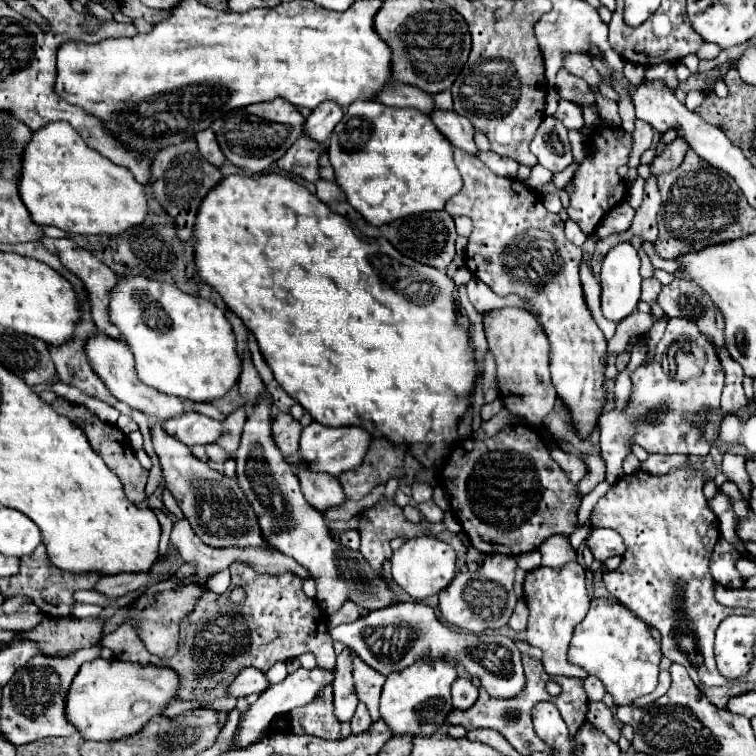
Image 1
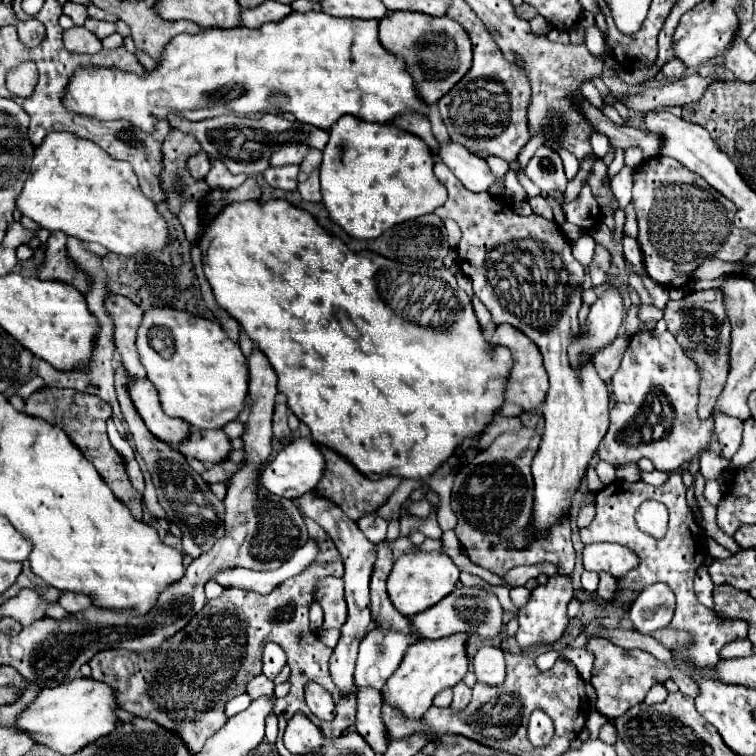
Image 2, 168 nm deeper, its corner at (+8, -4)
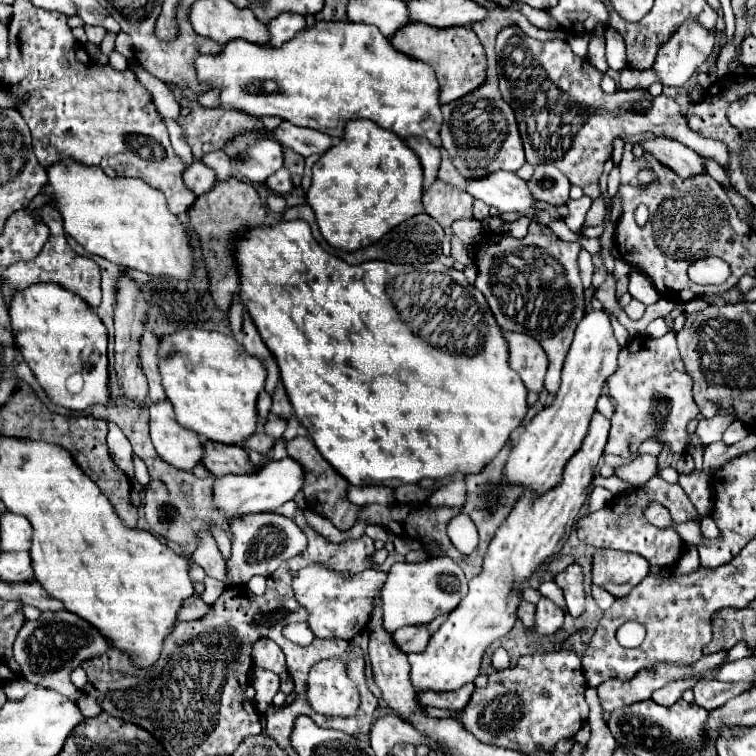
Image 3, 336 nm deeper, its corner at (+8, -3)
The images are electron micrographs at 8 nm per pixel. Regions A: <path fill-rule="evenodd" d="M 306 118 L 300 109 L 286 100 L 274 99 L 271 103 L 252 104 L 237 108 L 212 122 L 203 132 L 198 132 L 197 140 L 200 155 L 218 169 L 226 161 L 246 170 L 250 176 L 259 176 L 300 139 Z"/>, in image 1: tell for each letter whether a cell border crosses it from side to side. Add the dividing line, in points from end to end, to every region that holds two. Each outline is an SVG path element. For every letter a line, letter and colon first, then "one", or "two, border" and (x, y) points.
A: two, border (209, 126), (220, 151), (227, 160)

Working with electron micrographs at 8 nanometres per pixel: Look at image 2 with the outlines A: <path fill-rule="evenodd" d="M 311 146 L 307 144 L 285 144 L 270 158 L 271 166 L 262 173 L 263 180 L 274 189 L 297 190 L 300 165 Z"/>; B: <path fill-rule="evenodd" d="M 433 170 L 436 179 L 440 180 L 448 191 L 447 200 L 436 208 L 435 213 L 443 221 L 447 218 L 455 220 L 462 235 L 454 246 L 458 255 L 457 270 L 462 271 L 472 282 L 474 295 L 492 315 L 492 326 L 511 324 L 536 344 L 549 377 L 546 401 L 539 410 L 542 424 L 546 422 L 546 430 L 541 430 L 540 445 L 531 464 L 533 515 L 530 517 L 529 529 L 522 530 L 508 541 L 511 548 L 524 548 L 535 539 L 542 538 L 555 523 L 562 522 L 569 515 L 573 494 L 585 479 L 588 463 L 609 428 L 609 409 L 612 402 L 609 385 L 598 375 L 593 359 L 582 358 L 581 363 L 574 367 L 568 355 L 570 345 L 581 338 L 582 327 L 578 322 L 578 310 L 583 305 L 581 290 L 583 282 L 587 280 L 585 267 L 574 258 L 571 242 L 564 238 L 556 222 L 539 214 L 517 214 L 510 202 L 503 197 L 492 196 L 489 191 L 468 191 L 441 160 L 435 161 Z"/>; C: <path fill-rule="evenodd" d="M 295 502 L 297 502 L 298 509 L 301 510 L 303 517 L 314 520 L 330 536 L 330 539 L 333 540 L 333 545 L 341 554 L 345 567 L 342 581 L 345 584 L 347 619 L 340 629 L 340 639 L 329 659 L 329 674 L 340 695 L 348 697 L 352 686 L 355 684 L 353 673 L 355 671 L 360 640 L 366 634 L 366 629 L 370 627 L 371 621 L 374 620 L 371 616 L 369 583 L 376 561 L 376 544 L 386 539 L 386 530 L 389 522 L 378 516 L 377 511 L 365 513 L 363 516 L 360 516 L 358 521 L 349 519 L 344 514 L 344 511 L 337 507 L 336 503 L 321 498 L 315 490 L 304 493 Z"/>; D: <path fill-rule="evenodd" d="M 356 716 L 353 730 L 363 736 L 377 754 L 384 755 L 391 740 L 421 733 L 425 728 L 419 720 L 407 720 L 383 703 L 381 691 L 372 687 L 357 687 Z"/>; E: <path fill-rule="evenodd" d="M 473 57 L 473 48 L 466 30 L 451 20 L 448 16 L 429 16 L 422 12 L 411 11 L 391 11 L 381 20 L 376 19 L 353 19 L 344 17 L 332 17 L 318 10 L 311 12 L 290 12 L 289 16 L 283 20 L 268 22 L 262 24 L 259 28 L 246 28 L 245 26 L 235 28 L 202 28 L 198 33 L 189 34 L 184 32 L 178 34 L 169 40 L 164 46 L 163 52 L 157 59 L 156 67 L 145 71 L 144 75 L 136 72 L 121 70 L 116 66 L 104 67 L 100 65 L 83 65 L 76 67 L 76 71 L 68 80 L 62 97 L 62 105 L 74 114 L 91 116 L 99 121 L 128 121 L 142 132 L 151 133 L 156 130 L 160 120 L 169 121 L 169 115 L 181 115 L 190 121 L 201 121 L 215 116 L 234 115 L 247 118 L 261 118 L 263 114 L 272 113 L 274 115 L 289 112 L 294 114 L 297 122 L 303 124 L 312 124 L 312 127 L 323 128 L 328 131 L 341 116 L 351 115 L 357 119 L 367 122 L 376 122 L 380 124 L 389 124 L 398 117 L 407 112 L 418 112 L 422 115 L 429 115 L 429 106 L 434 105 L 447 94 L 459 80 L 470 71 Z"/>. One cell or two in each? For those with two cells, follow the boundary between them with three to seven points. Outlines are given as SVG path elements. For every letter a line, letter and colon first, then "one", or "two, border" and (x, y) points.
A: two, border (298, 165), (296, 163), (286, 163), (271, 166)
B: one
C: two, border (357, 521), (357, 527), (375, 544)
D: two, border (383, 703), (380, 708), (380, 718), (385, 728), (388, 742)
E: two, border (379, 21), (377, 35), (381, 45), (404, 61), (417, 95), (428, 107)

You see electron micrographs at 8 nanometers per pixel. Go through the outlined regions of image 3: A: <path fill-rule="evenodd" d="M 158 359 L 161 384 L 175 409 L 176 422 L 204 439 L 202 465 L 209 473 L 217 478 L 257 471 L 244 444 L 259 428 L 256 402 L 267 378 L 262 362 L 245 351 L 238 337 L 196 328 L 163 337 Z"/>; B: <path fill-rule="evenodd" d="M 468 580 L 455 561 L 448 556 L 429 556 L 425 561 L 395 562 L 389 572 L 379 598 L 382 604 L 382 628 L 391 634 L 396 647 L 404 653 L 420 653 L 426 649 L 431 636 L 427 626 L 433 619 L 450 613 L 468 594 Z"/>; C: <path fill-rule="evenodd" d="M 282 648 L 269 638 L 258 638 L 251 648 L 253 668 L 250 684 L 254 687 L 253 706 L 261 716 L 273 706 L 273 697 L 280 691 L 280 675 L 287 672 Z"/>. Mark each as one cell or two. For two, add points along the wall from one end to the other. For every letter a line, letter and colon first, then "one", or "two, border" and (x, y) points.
A: two, border (204, 440), (224, 444), (243, 446)
B: two, border (426, 626), (424, 624), (405, 625), (390, 633)
C: two, border (253, 666), (258, 665), (272, 670), (279, 676)

